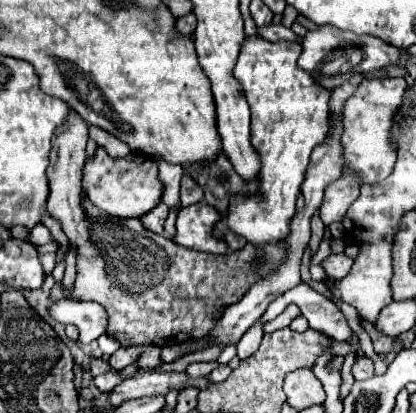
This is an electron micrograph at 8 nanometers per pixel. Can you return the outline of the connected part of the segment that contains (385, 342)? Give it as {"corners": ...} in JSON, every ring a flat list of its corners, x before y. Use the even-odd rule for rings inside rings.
{"corners":[[360,322,360,326,370,334,370,338,372,338,372,344,374,344,374,350,377,354,387,354,397,347,397,339,392,338,390,336,386,336,386,334,382,334,380,330,376,330,370,322]]}

